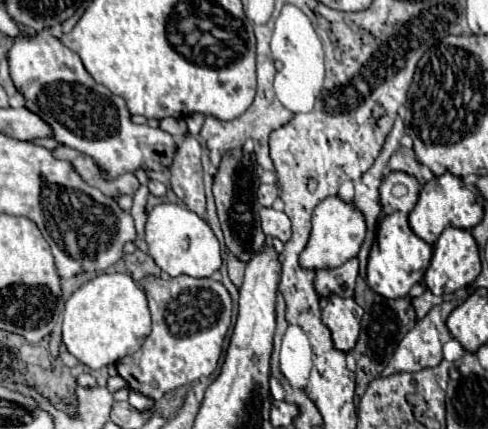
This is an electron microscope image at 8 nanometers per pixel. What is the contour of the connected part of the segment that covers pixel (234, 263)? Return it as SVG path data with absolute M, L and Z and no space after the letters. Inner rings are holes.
M228 257L228 277L230 281L240 287L242 285L242 279L244 279L244 263L236 257Z

